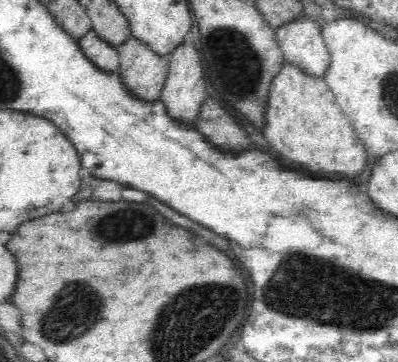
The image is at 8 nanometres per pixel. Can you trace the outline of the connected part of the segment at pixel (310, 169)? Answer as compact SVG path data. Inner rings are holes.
M285 62L281 72L273 78L269 95L265 114L268 126L262 132L279 158L295 164L293 170L301 170L309 176L315 174L315 180L353 180L361 176L367 166L365 146L324 80L310 78Z

